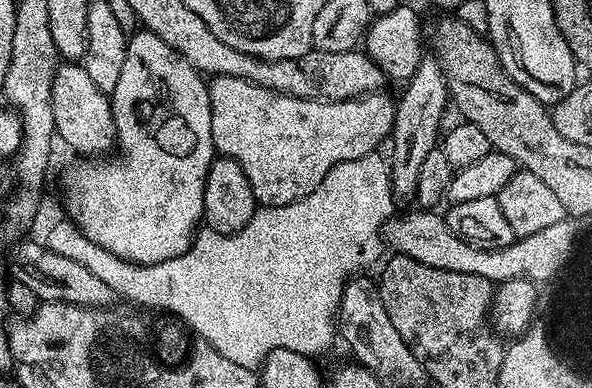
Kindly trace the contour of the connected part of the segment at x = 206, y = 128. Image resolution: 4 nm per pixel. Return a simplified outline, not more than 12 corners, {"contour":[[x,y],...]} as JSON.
{"contour":[[128,38],[121,160],[64,172],[67,219],[132,264],[186,254],[214,159],[205,77]]}

